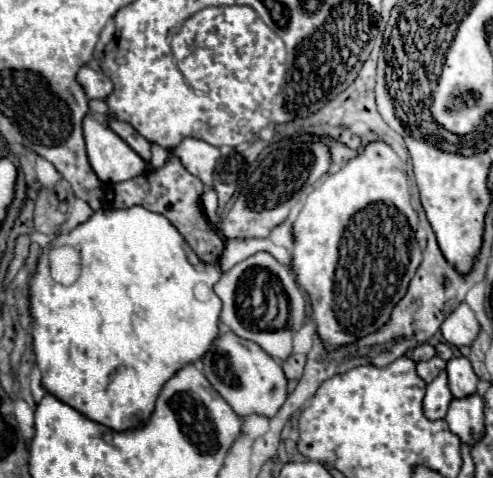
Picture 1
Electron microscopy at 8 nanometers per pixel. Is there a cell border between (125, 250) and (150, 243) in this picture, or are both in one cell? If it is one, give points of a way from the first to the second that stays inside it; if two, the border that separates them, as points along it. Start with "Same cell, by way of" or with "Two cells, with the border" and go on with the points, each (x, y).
Same cell, by way of (137, 249)

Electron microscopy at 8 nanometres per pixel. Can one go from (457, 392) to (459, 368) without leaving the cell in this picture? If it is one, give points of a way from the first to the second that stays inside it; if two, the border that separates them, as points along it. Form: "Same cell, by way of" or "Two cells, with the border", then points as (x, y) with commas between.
Same cell, by way of (453, 373)

